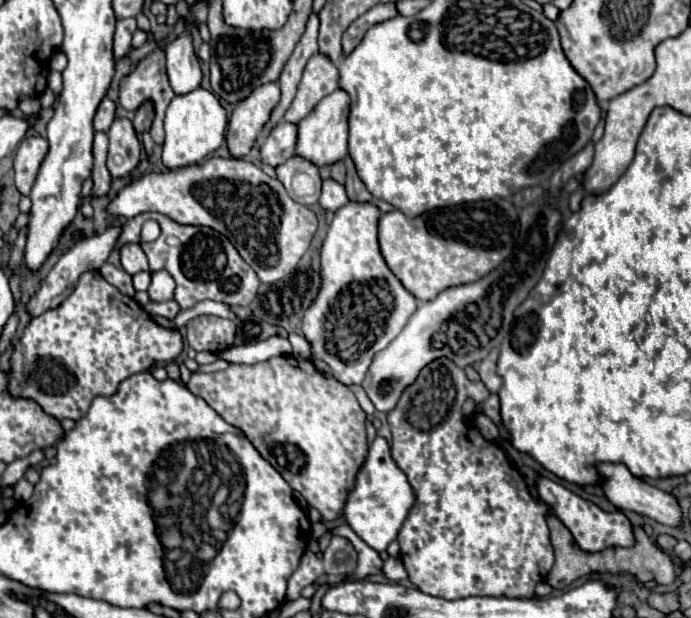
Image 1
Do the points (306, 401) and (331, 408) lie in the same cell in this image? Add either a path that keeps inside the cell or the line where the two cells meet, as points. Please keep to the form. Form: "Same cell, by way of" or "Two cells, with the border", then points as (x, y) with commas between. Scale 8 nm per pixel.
Same cell, by way of (320, 401)

